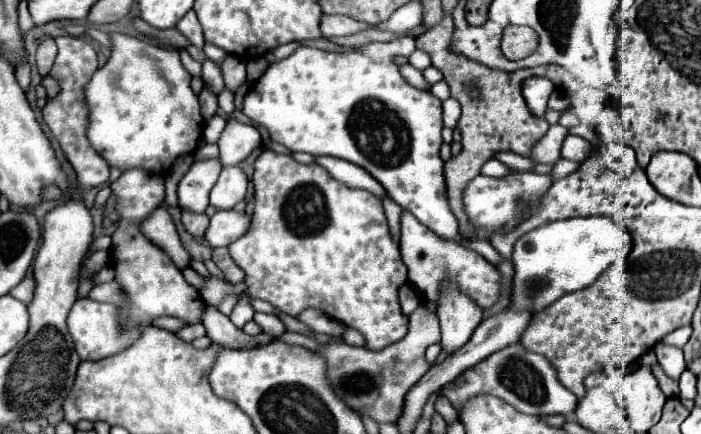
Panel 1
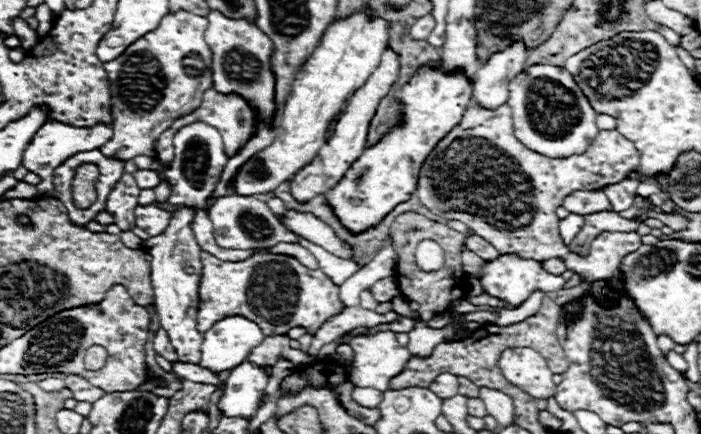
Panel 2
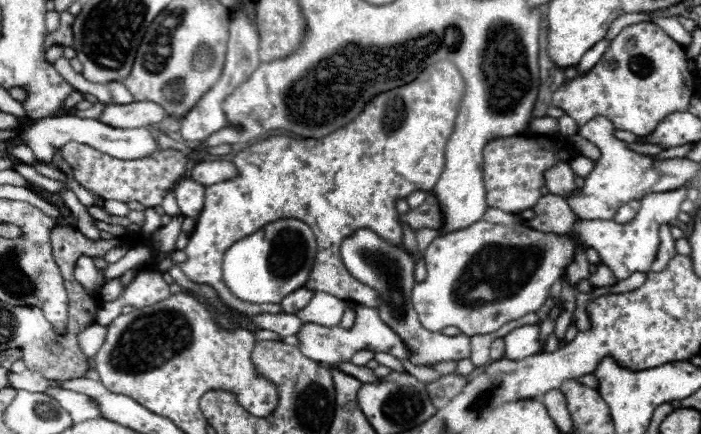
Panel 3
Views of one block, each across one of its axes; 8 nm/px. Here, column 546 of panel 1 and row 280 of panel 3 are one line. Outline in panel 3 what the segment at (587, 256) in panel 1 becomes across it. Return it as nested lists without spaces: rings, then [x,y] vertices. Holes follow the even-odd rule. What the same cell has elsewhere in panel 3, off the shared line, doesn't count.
[[[282,218],[262,230],[232,244],[224,254],[224,284],[246,302],[278,304],[286,294],[302,288],[308,280],[316,256],[316,238],[308,224],[296,218]]]

